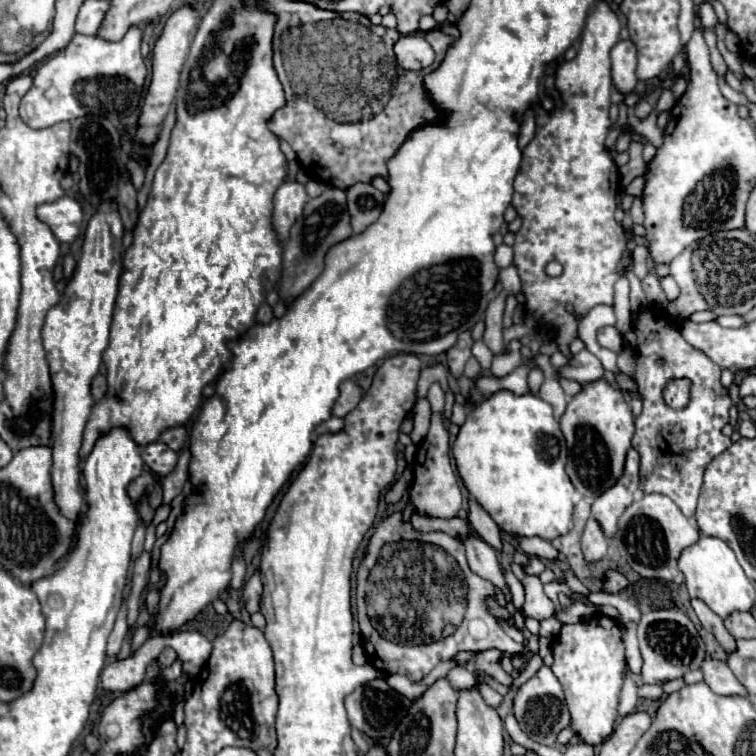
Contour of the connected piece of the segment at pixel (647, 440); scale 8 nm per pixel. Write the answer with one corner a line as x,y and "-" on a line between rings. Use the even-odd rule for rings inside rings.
649,308
641,310
635,320
635,334
637,334
635,382
639,386
639,392
643,394
643,412
635,420
635,434
633,434
633,448
641,454
641,486
639,488
643,492
657,492
657,494
669,496
681,508
685,516
693,516
707,464
731,446
731,438
723,436
721,432
723,426
729,424
729,406
731,406
729,394
719,382
721,368
713,360
703,356
703,352
695,352
695,348
691,348
683,340
679,328
673,324
673,320
665,312
649,310
-
659,358
663,358
663,366
657,364
-
679,376
687,376
693,382
691,404
687,404
687,408
683,410
671,410
667,408
667,404
663,404
661,392
667,380
679,378

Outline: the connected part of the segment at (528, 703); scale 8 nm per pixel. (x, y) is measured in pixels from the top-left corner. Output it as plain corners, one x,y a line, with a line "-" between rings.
541,666
539,672
517,690
515,700
513,700
513,714
515,714
521,730
531,740
545,744
545,746
555,744
557,734
571,724
571,718
569,718
569,710
567,710
567,704
565,704
565,698
563,698
561,684
559,684
557,676
551,672
551,668

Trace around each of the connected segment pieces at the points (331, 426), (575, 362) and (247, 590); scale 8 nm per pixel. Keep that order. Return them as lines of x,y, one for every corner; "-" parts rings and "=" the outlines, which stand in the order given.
331,416
331,418
325,420
323,424
319,424
315,430
317,430
317,434
329,434
329,432
339,432
341,428
343,428
343,418
=
581,350
579,354
575,354
567,366
563,366
561,370
557,370
557,378
569,378
569,380
577,380
581,384
589,384
595,380
603,378
603,366
599,362
597,356
593,356
589,350
=
255,572
247,584
243,586
243,602
249,614
255,614
259,610
259,600
261,600
261,592
263,592
263,584
259,578
259,572

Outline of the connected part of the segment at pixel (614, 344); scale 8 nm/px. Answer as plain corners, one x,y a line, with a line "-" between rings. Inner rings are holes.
605,326
605,328
601,328
601,330
597,332
597,340
599,340
599,344
601,344
603,348
613,350
615,354
623,352
623,348
625,348
623,336
621,336
621,332
619,332
615,326

